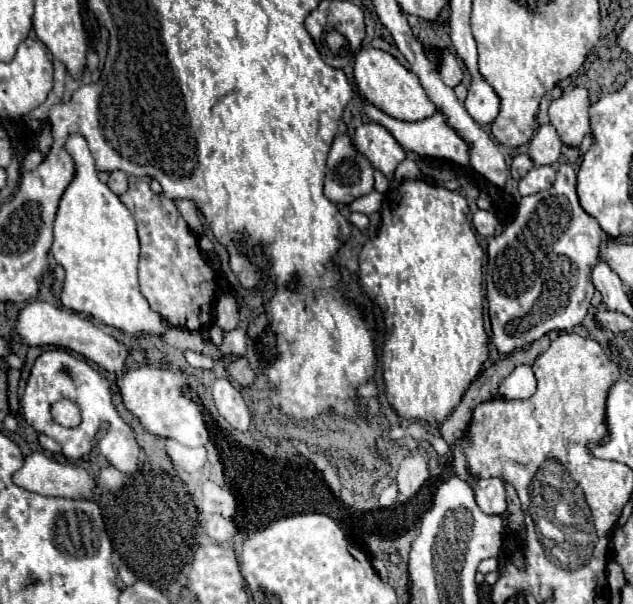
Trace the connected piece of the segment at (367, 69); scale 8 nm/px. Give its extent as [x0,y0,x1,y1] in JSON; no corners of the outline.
[354,48,436,122]

